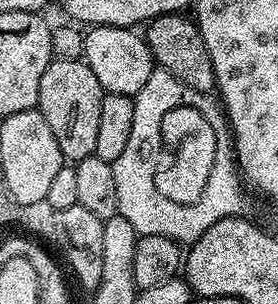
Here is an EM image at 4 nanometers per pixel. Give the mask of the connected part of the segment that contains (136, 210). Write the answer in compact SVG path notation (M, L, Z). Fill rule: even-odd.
M155 68L148 83L133 96L132 135L124 151L112 162L116 175L118 216L128 219L139 235L164 235L179 243L192 243L225 217L236 217L242 210L242 185L234 156L232 134L217 100L196 91L168 71ZM198 116L204 124L198 133L210 136L210 157L202 153L198 161L169 161L165 153L190 153L194 145L178 133L173 137L170 128L177 121ZM202 165L207 173L202 173Z

